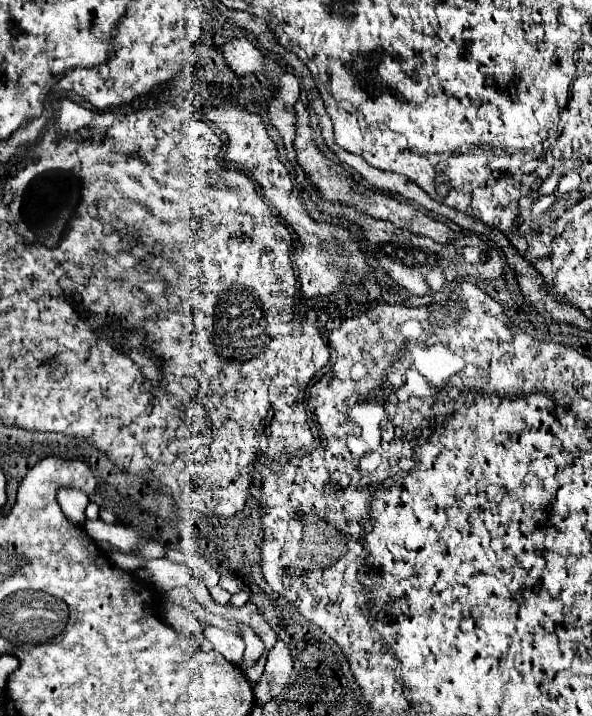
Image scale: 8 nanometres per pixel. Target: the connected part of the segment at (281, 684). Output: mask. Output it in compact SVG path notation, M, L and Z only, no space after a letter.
M277 640L275 646L267 652L267 664L265 664L265 674L269 676L273 696L277 696L285 688L287 674L291 672L293 672L291 650L283 640Z

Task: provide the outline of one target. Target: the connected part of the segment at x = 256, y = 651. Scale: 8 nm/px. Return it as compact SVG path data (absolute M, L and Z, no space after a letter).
M233 622L239 630L241 630L241 638L245 642L245 656L243 656L243 664L241 666L249 666L255 664L263 654L265 654L265 644L263 640L253 632L253 628L249 628L243 622Z

